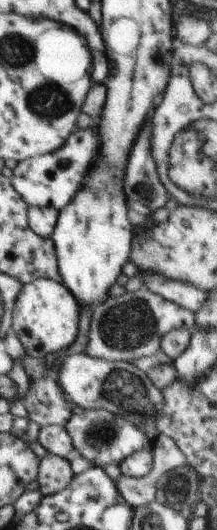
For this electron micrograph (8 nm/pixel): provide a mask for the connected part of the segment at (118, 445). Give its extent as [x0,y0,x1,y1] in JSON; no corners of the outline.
[65,405,150,469]

